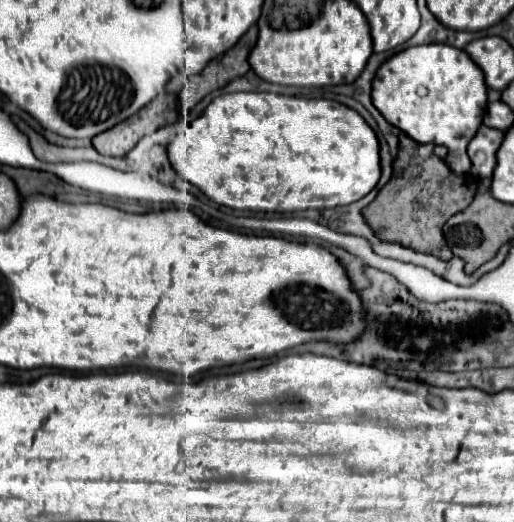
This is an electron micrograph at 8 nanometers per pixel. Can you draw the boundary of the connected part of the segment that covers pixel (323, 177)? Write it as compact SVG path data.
M228 93L216 97L204 113L194 119L190 125L178 125L176 137L168 143L168 157L172 167L190 183L194 183L198 189L202 189L212 201L232 207L232 209L244 209L244 211L304 211L304 209L332 209L340 205L350 205L364 195L368 195L376 183L380 181L382 167L380 167L380 143L376 139L376 133L370 129L370 125L362 119L360 113L350 109L348 105L342 105L332 99L304 99L304 97L292 97L292 95L278 95L278 93Z

